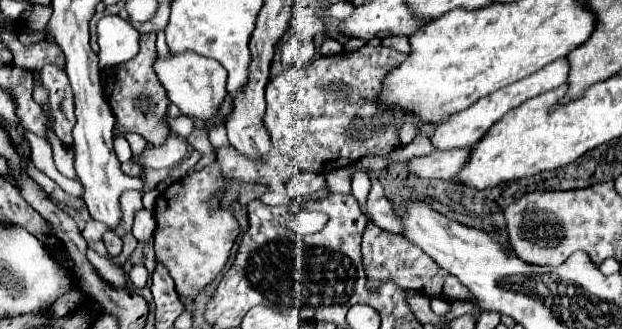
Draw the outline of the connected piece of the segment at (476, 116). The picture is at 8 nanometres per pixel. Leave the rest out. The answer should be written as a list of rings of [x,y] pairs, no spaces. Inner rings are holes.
[[[563,57],[563,59],[557,59],[555,63],[539,69],[535,75],[529,75],[527,79],[521,79],[517,83],[511,83],[511,87],[503,87],[503,91],[495,91],[479,101],[475,101],[471,107],[455,113],[455,117],[443,121],[437,125],[437,131],[433,133],[431,137],[431,143],[437,147],[437,149],[453,149],[453,147],[465,147],[465,145],[475,145],[505,113],[509,113],[511,109],[519,107],[521,103],[525,103],[527,99],[531,97],[537,97],[545,91],[551,91],[563,83],[567,83],[567,77],[569,77],[569,61]]]

